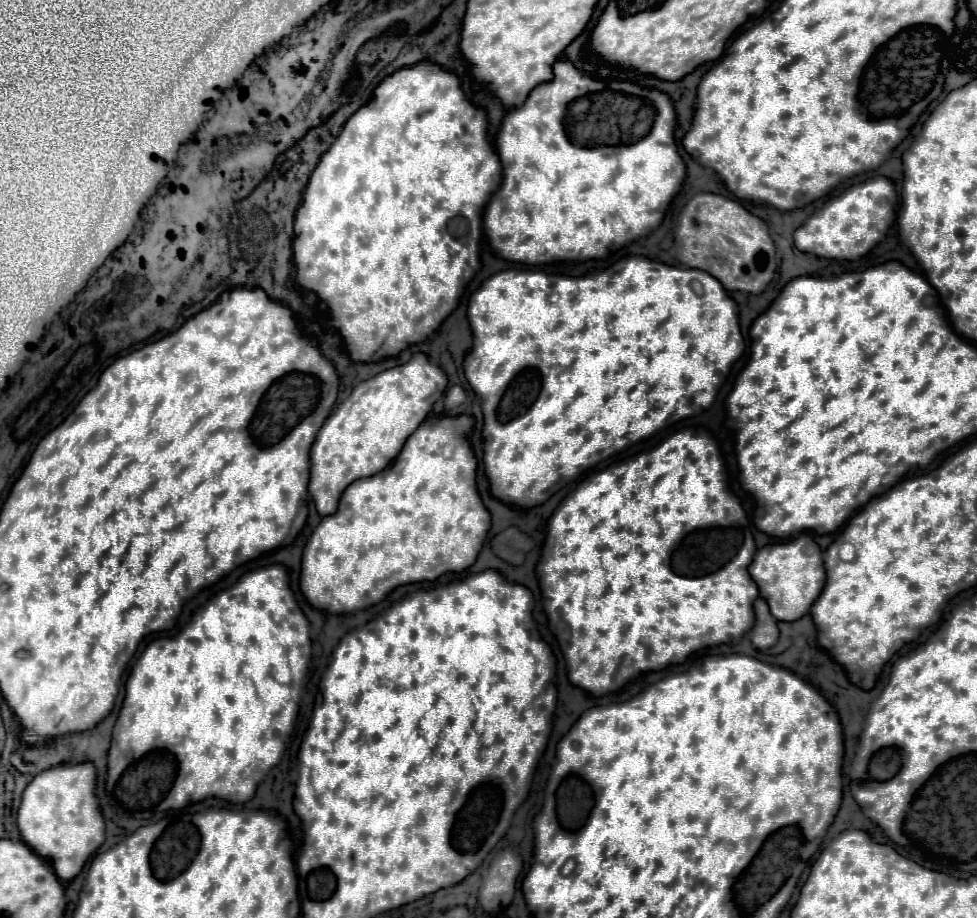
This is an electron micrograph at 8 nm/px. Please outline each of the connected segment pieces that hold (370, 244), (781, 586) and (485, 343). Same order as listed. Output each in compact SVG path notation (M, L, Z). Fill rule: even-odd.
M418 63L414 67L398 69L394 75L386 77L376 89L374 97L368 105L360 107L344 125L332 147L320 157L316 169L312 171L312 177L308 181L308 187L304 191L302 203L296 211L294 221L294 241L292 241L292 261L294 261L294 281L300 289L312 291L320 297L320 301L328 307L330 317L326 317L324 325L328 329L334 329L344 339L346 351L352 361L360 363L372 363L380 361L384 357L396 357L400 351L404 351L410 345L426 341L440 323L456 309L458 297L462 287L474 277L474 273L480 267L478 261L478 247L482 239L482 211L488 203L490 195L502 181L502 169L500 159L496 157L496 151L492 151L488 139L486 139L486 113L476 109L470 101L466 101L460 81L456 75L442 71L438 65L432 63ZM456 219L466 219L468 233L452 233L452 223Z
M800 535L794 541L762 547L754 555L748 571L776 621L796 621L804 617L824 587L822 553L810 535Z
M628 257L624 259L624 265L618 267L618 263L614 265L614 269L608 269L608 271L602 271L602 273L596 273L596 275L588 275L588 277L564 277L564 275L548 275L548 273L540 273L540 271L518 271L518 269L508 269L508 271L502 271L494 277L490 277L488 281L484 281L484 285L470 297L468 301L468 321L470 321L470 329L472 329L472 349L466 353L464 357L464 363L462 363L462 369L464 369L464 375L466 375L466 381L470 383L472 391L482 399L482 415L484 415L484 427L482 427L482 435L484 435L484 455L482 455L482 461L484 461L484 475L488 477L490 481L490 493L492 497L496 497L498 501L502 503L508 503L508 505L516 505L520 509L530 509L530 507L536 507L536 505L542 505L546 503L554 493L558 493L562 487L562 479L568 477L568 469L570 467L576 467L576 469L590 469L610 457L614 457L616 453L620 453L622 449L626 449L628 445L634 445L682 419L688 419L688 417L694 417L694 415L700 415L704 409L708 409L720 389L720 385L724 383L728 371L730 371L730 365L742 355L744 351L744 341L742 341L742 333L740 333L740 327L738 327L738 315L736 315L736 303L728 297L728 293L722 289L720 281L716 281L710 273L704 273L700 269L680 269L680 267L668 267L668 265L662 265L662 263L654 263L650 259L644 259L644 257Z

